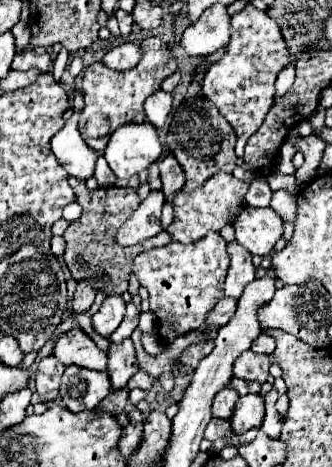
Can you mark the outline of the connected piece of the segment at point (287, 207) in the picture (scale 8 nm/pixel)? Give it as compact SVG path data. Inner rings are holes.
M286 190L274 192L270 208L274 208L282 216L282 220L294 222L296 220L296 194L290 194Z

